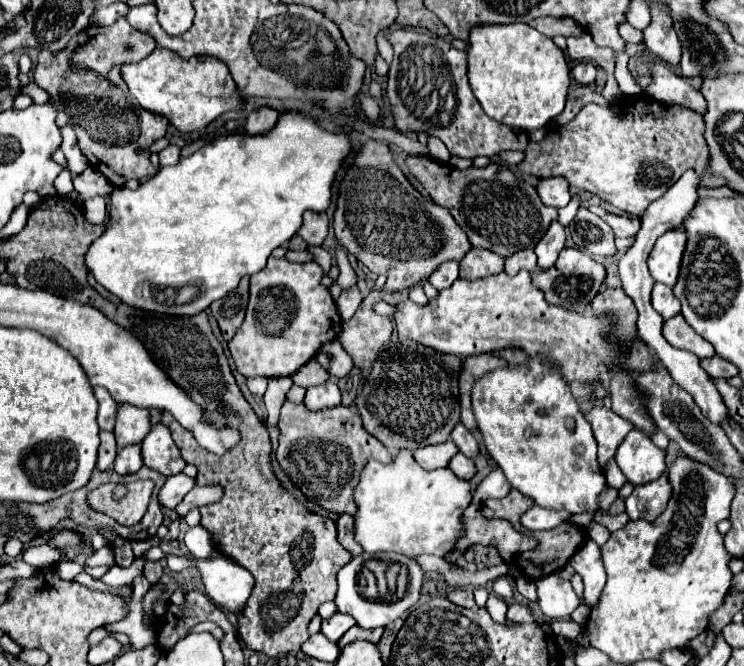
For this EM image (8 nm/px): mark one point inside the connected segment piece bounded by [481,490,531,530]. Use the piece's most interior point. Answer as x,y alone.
510,508

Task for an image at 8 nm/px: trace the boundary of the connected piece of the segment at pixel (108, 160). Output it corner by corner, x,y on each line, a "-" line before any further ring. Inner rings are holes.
121,16
113,26
85,28
85,32
73,36
67,48
57,54
39,50
37,56
33,82
43,88
57,106
55,122
75,130
79,148
87,156
89,166
95,168
97,158
97,170
113,184
157,174
157,168
149,160
149,146
165,136
169,122
141,108
119,74
123,62
139,62
155,46
157,42
149,34
131,28
127,16

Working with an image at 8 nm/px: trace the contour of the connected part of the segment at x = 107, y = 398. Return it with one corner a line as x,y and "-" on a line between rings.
95,386
95,398
99,400
99,416
97,416
97,422
99,422
99,428
101,430
113,430
115,426
115,418
117,418
117,402
111,398
111,394
101,388
101,386

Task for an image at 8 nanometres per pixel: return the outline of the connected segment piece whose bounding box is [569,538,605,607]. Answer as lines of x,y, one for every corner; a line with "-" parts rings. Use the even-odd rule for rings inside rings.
587,538
585,544
581,544
581,548
573,554
569,564
575,568
577,574
583,576
585,582
583,598
585,603
592,607
598,602
605,586
605,568
603,568
599,546

